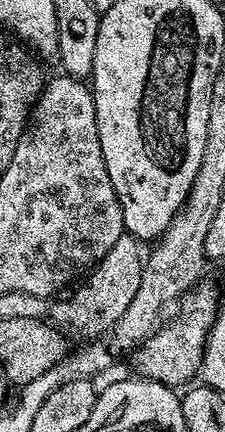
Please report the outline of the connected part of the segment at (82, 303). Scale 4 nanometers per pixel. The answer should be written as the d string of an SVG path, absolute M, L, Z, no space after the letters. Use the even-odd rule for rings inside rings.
M124 233L121 239L117 239L117 243L113 245L112 251L105 255L105 259L99 261L98 265L88 274L85 279L88 280L83 286L65 301L56 300L52 304L49 311L50 318L53 317L51 318L52 322L63 328L68 334L73 333L79 337L87 337L83 339L95 339L98 338L95 336L105 331L110 332L118 324L120 318L123 317L129 303L133 301L133 297L137 293L137 288L140 287L144 260L143 251L140 251L139 248L141 248L140 242L131 234Z

